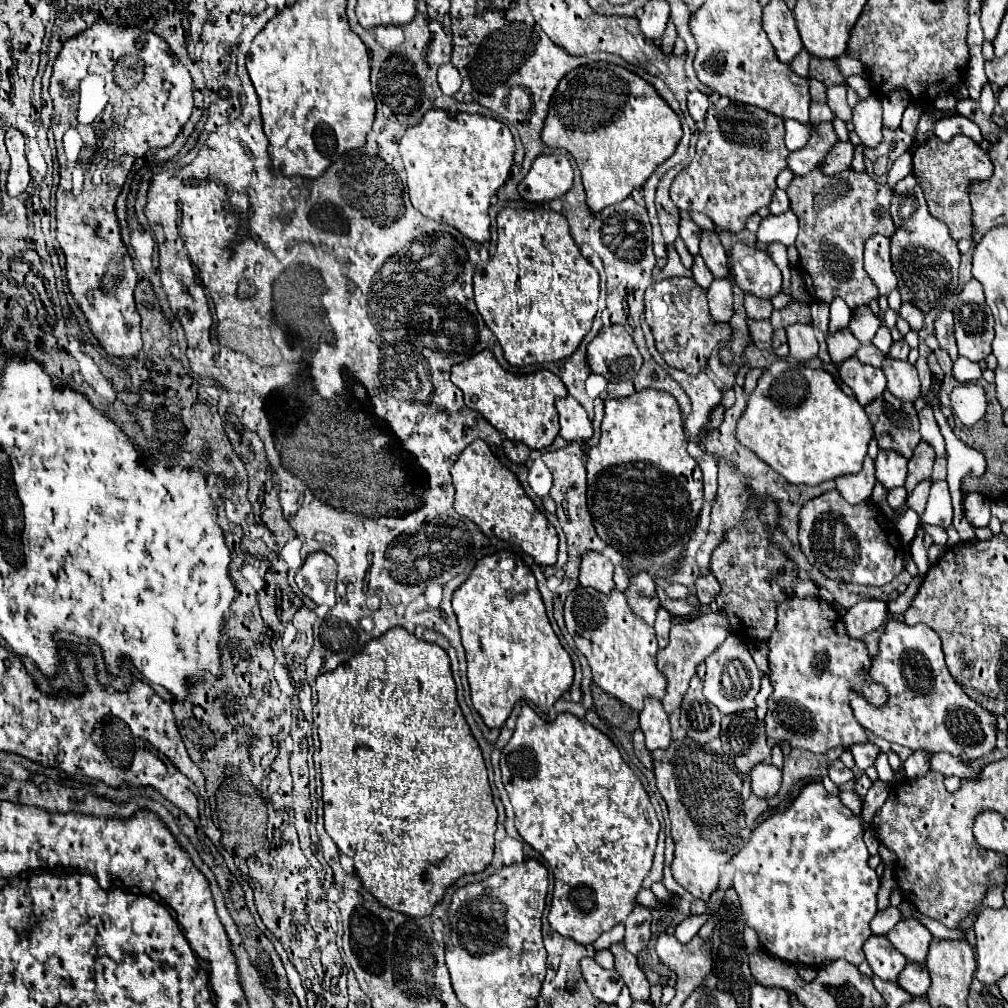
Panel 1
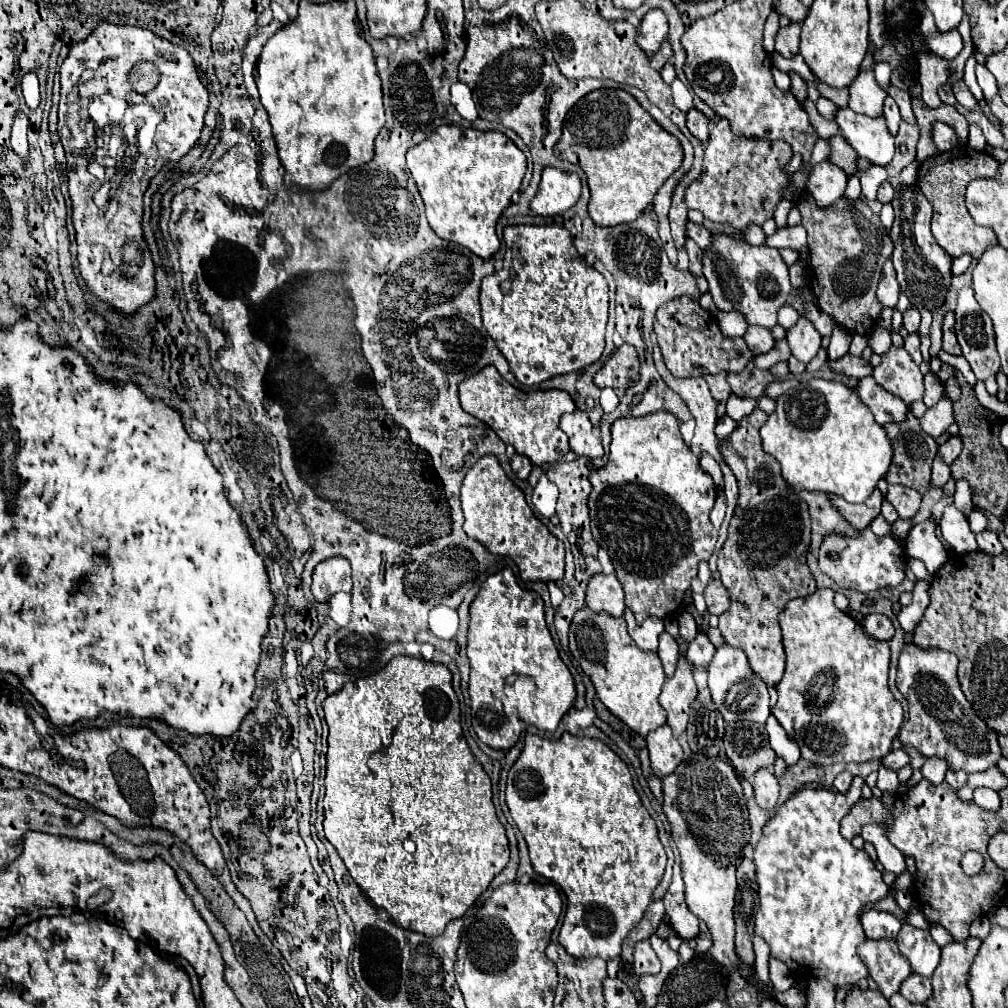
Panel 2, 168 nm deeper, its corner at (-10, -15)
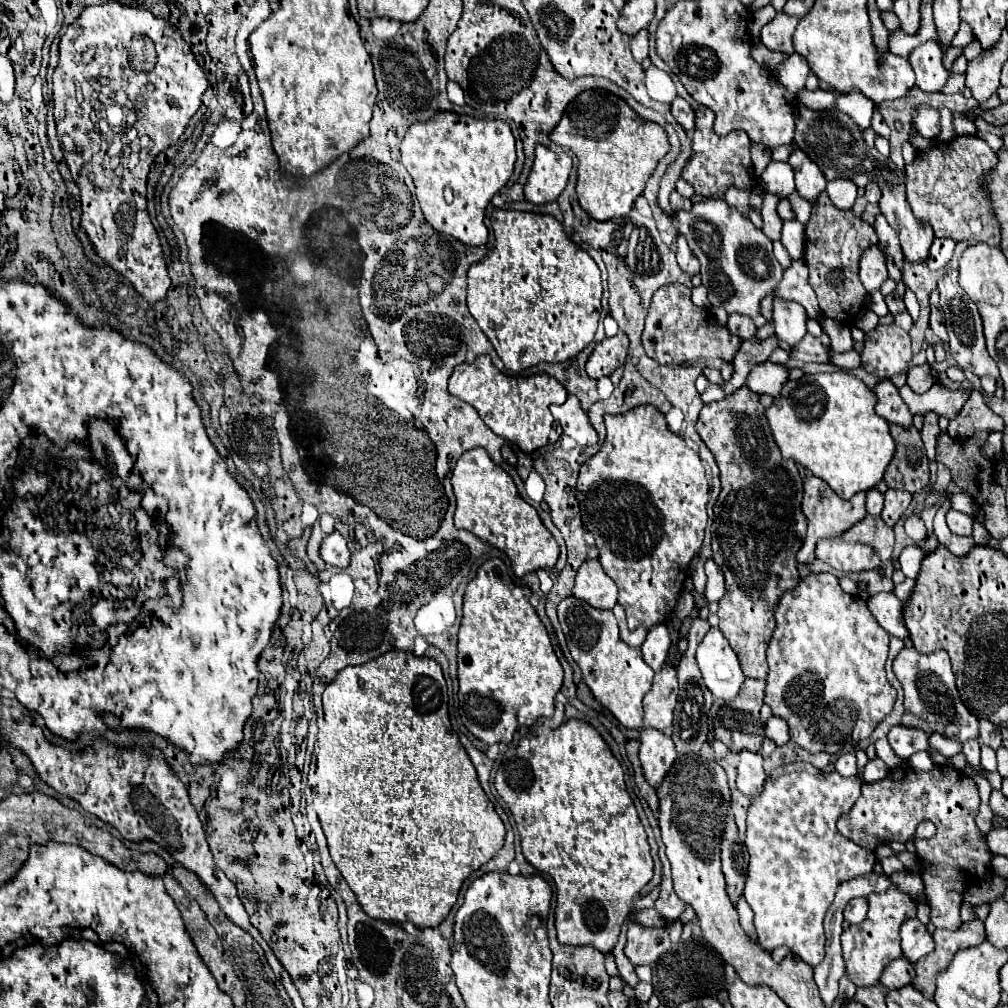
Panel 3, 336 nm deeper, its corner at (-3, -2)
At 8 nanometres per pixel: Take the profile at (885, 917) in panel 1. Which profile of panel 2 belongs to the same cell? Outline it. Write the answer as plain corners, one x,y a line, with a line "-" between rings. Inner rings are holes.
869,910
863,914
863,930
871,940
895,938
899,928
901,928
901,922
895,916
891,916
889,912

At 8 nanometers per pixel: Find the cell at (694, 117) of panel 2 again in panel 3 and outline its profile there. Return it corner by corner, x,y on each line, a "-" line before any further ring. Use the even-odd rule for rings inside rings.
676,97
672,101
670,111
672,111
672,117
676,119
676,123
680,127
684,127
684,131
690,133
694,129
694,111
692,111
692,107
682,97

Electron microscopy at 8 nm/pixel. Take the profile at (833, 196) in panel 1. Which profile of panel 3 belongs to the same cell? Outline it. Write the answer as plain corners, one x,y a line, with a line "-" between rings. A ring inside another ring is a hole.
826,193
820,195
814,205
814,215
806,223
806,265
810,269
808,283
816,293
820,311
824,317
836,319
840,323
854,325
866,311
868,293
858,277
858,263
864,247
876,245
878,237
872,225
852,215
852,211
840,211
832,205
-
848,225
848,237
846,227

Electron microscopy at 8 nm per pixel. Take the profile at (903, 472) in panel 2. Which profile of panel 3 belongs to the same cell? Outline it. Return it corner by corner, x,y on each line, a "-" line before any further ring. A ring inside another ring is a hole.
890,425
890,431
896,441
896,455
888,465
884,481
890,489
902,489
914,495
930,481
928,457
920,433
916,427
904,431
896,425

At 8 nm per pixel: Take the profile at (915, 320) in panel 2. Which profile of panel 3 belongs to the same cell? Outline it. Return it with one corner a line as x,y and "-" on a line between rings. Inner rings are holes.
900,283
894,293
890,293
890,295
884,297
884,299
886,299
886,305
888,305
888,311
890,311
892,315
898,315
900,311
906,309
906,307
904,307
904,301
902,301
902,293
904,293
904,285

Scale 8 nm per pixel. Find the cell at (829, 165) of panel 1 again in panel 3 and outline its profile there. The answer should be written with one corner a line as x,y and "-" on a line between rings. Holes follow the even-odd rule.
794,149
788,157
790,167
794,169
796,175
796,191
810,203
814,205
818,195
826,189
826,179
824,175
820,175
820,169
816,167
816,163
812,163
808,159
808,155
804,155
804,151

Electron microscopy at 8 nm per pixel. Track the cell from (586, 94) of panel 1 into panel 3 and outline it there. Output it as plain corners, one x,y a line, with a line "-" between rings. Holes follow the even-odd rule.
604,91
578,95
552,129
550,139
576,153
580,161
576,195
582,209
596,221
624,217
644,191
656,163
668,153
668,137
660,125
636,117
620,97

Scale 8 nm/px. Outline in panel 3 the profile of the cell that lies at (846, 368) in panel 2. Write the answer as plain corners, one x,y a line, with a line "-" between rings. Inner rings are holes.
804,335
800,343
796,343
790,349
790,361
800,361
800,363
828,363
828,351
830,347
824,347
820,339
812,335

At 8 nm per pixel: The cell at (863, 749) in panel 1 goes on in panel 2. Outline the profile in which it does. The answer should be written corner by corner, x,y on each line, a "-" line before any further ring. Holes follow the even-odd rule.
891,750
887,756
881,758
881,764
883,764
885,768
897,772
899,768
903,768
903,766
909,764
909,756
907,756
903,750

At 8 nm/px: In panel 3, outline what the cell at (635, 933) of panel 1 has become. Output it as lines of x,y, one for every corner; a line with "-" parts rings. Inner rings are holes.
630,923
626,937
628,941
624,953
632,965
652,965
662,953
670,949
666,927
640,927
636,923

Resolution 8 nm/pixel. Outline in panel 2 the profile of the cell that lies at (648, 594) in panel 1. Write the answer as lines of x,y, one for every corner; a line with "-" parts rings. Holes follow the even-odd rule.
625,608
625,620
627,620
627,628
629,628
631,638
637,642
639,648
643,648
643,650
655,650
657,648
657,638
665,630
665,624
661,618
649,616
641,624
637,624
631,608

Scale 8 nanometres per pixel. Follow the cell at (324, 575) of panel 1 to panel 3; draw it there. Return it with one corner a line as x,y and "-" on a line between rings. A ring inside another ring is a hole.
334,531
322,539
320,555
326,561
326,565
330,565
330,567
346,569
350,563
350,551
346,545
346,539
338,531

